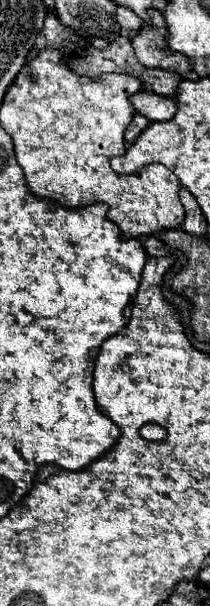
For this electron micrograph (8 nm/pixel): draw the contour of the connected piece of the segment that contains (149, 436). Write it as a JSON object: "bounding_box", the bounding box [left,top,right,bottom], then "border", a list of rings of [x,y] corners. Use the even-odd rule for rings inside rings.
{"bounding_box":[144,424,167,441],"border":[[[156,424],[144,425],[144,438],[149,441],[161,441],[167,436],[167,431]]]}

